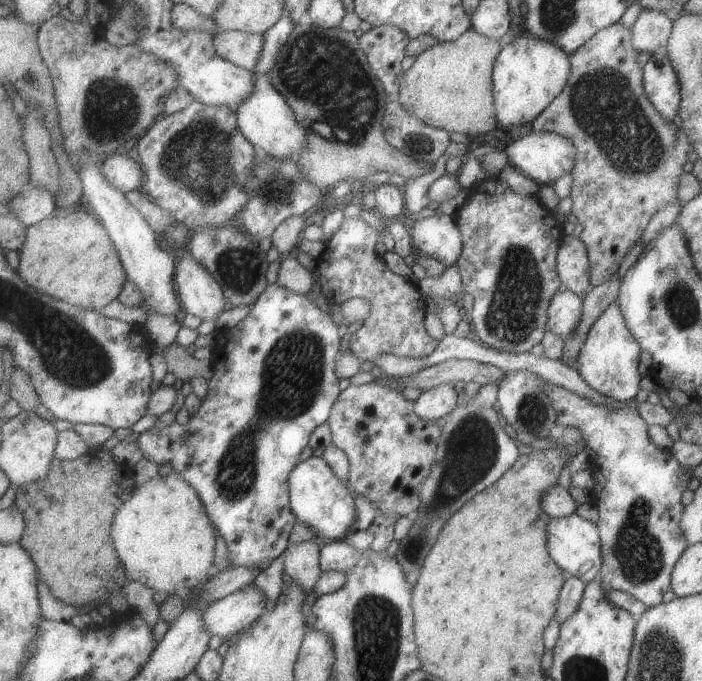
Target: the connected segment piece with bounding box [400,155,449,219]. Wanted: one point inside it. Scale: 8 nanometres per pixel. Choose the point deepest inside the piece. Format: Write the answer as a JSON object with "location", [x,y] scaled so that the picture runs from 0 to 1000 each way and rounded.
{"location":[591,280]}

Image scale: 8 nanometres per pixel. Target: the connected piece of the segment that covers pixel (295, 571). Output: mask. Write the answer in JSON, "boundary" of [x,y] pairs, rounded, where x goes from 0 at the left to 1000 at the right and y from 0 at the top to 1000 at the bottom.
{"boundary":[[[446,794],[416,799],[405,812],[409,841],[433,862],[436,872],[450,869],[450,860],[463,840],[456,834],[459,803]]]}

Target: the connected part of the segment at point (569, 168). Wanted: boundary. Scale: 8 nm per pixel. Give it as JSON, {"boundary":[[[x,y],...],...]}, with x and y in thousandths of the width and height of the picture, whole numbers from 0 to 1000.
{"boundary":[[[759,191],[744,203],[729,206],[718,220],[722,223],[725,241],[732,242],[771,273],[789,272],[789,267],[802,256],[815,253],[822,239],[818,210],[811,203],[792,195]]]}

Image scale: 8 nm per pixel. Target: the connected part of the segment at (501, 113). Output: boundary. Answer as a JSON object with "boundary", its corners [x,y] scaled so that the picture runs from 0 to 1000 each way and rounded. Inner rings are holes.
{"boundary":[[[735,53],[715,69],[702,97],[704,167],[717,191],[752,182],[801,135],[813,107],[811,79],[801,70],[764,53]]]}

